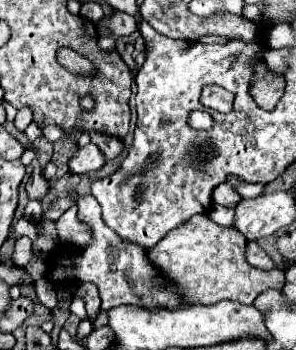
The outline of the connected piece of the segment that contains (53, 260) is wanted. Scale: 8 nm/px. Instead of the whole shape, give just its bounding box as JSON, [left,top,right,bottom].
[47,192,183,312]

